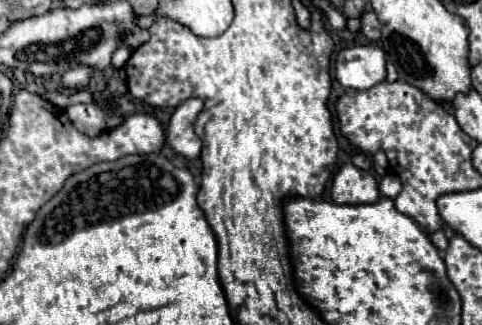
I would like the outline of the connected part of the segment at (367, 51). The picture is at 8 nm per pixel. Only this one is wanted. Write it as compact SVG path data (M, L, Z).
M374 44L344 48L336 58L336 78L344 88L368 90L386 80L386 54Z

